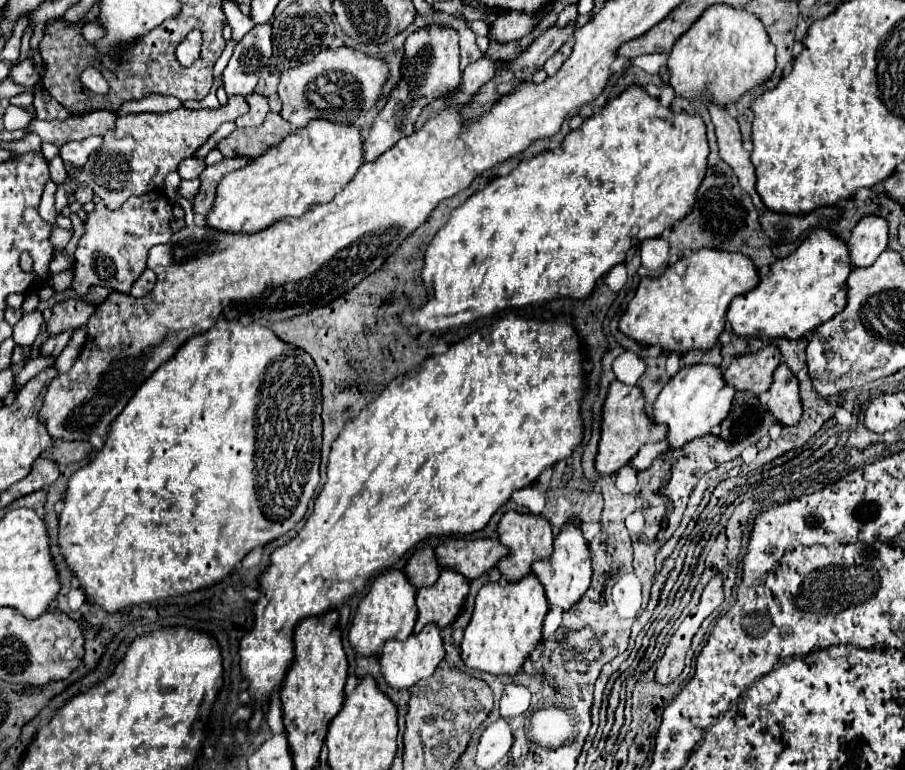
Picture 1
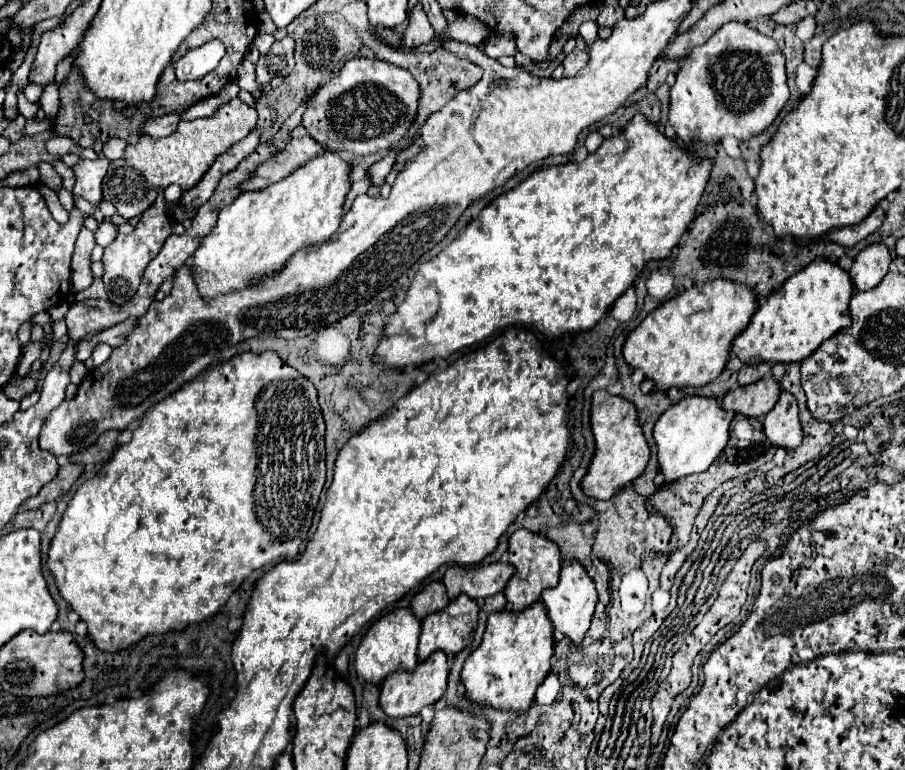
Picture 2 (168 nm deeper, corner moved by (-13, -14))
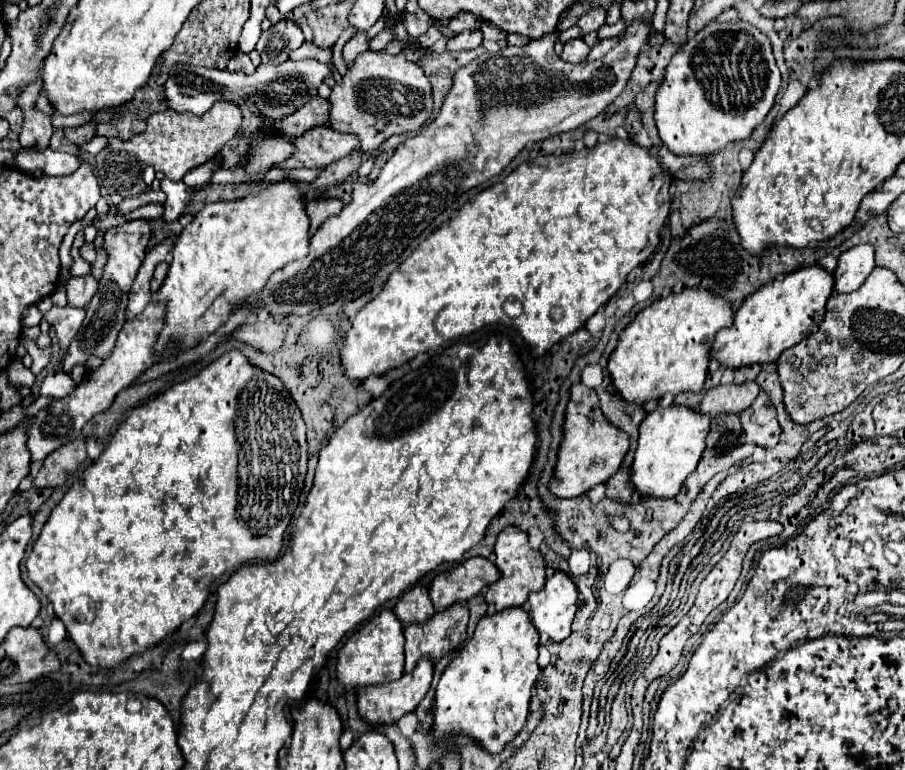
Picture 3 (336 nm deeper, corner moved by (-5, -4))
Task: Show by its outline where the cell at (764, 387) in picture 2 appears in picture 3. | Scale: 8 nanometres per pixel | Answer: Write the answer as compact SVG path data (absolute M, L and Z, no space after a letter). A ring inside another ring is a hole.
M756 382L714 386L706 392L700 402L700 412L718 416L718 414L740 414L744 412L758 396L760 386Z

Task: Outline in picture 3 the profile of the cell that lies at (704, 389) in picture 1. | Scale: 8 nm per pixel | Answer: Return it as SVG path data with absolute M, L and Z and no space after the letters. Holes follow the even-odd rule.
M668 406L656 408L640 424L638 450L632 462L630 480L642 496L672 498L682 488L682 482L690 472L696 470L698 460L706 448L706 436L710 434L712 416L700 414L688 406Z

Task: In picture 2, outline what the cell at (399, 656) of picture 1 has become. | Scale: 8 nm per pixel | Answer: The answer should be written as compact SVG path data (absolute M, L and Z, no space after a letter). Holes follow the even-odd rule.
M434 652L428 660L418 664L414 672L394 672L380 686L380 708L390 718L408 718L416 716L424 706L432 706L446 694L446 676L448 676L448 658L444 652Z

